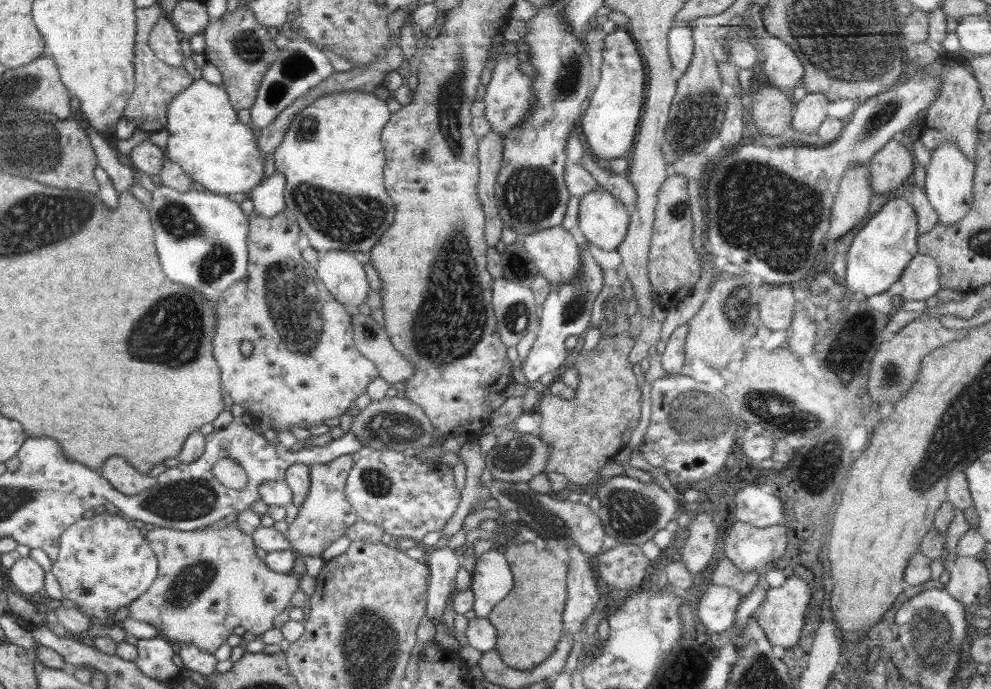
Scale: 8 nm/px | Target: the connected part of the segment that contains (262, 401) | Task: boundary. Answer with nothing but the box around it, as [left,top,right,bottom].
[214,212,379,431]

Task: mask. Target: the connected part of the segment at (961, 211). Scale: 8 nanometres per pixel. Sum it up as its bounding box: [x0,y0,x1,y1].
[925,139,975,225]

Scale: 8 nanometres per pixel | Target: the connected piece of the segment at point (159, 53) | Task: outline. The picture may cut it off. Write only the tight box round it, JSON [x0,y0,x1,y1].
[149,13,185,67]

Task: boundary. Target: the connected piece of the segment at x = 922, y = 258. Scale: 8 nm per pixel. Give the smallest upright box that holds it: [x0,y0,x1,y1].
[899,252,942,301]

